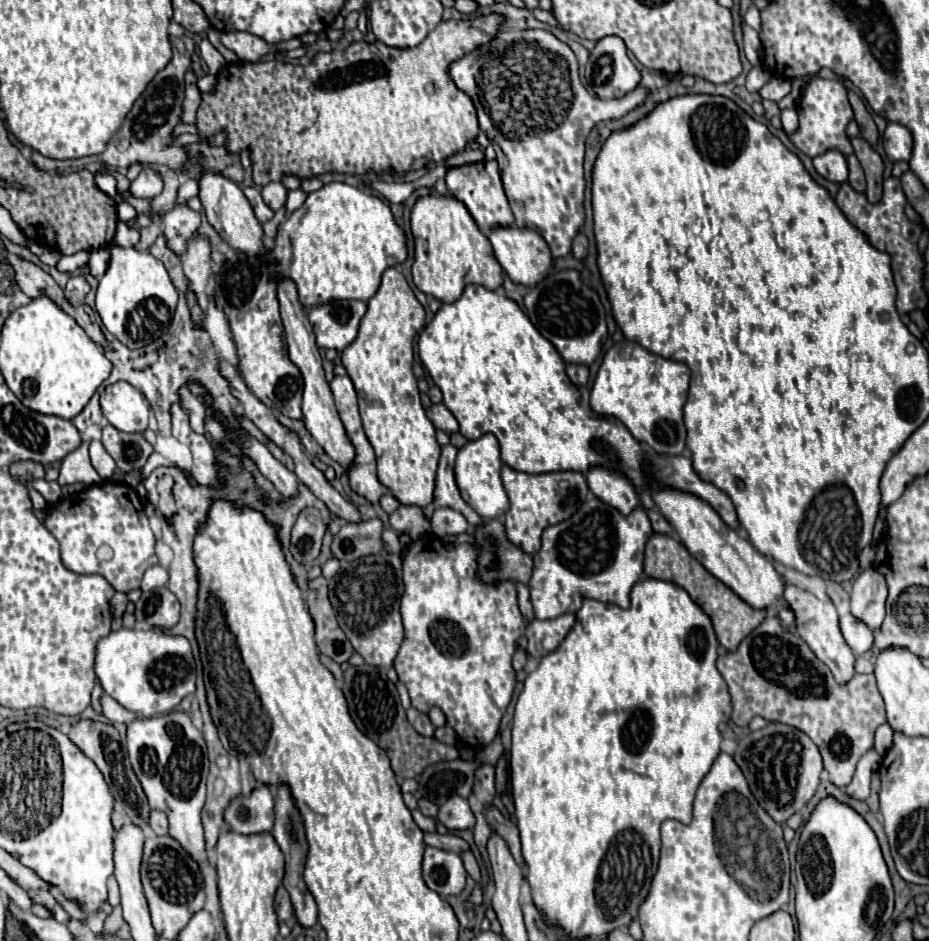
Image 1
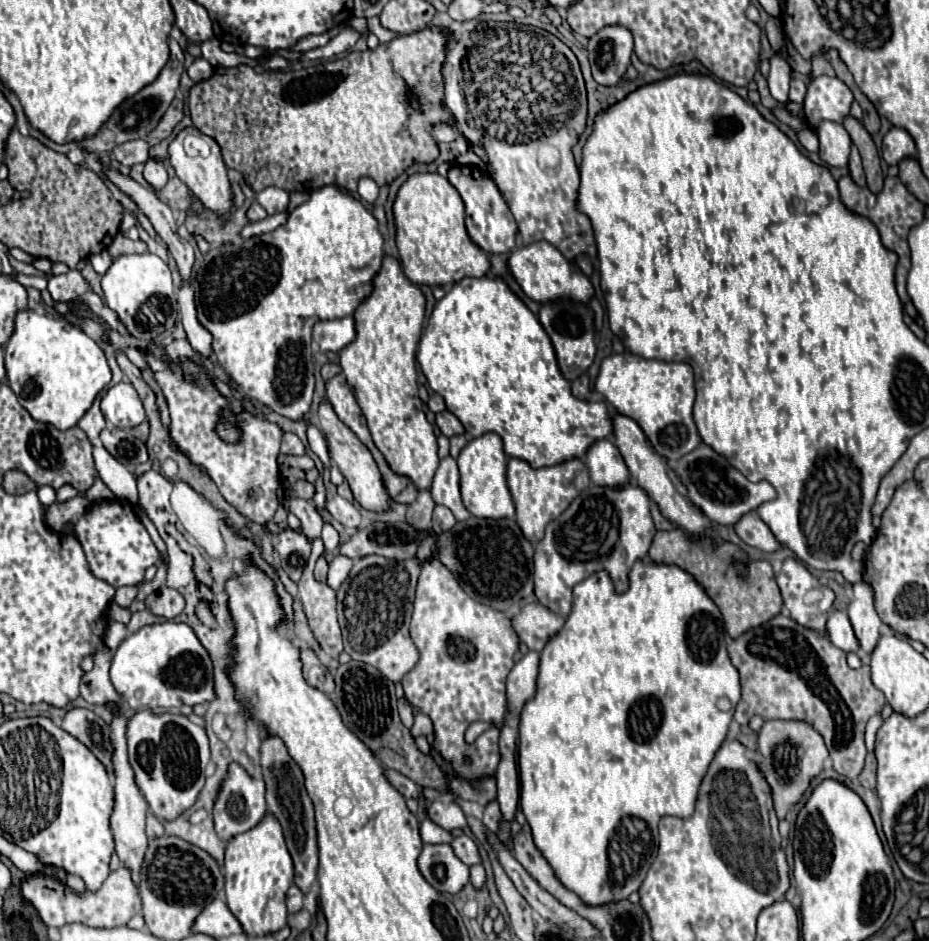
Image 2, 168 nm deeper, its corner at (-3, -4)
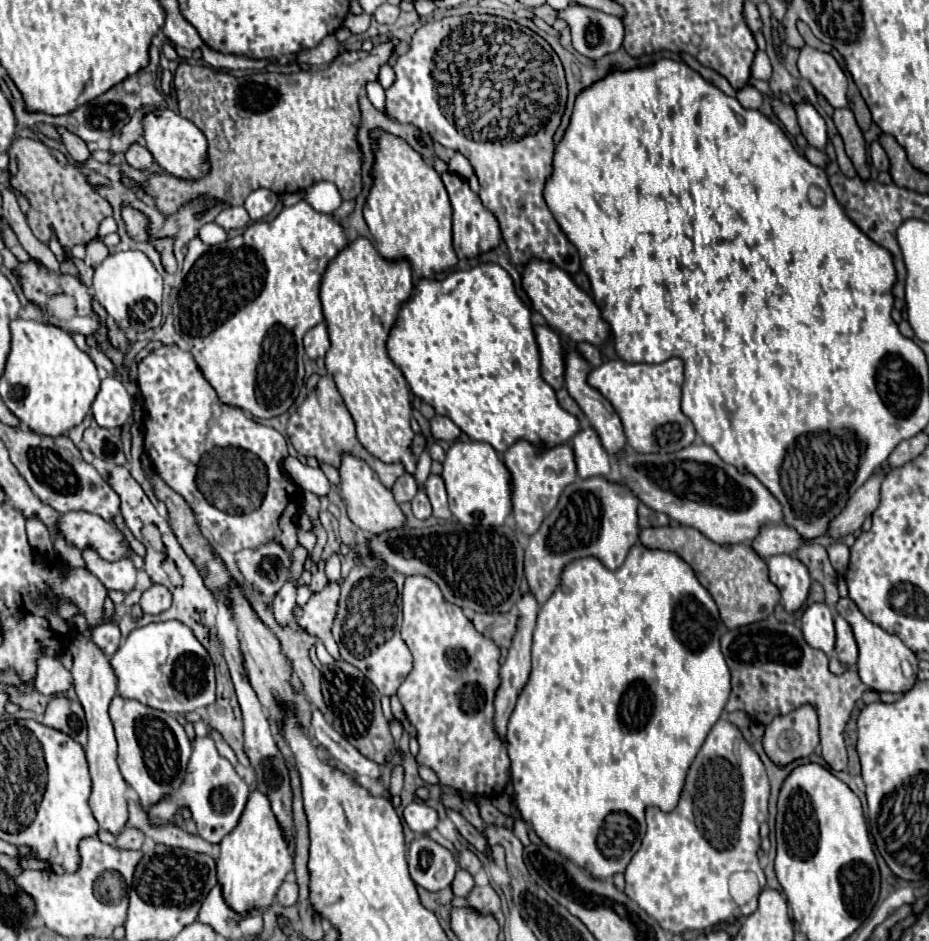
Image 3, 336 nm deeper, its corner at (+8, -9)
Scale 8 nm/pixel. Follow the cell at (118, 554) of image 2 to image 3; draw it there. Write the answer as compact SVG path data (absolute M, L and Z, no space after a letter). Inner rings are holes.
M92 547L82 549L82 557L86 563L86 569L92 575L96 575L108 591L118 589L122 593L128 593L134 589L136 569L130 557L122 557L118 561L106 561Z

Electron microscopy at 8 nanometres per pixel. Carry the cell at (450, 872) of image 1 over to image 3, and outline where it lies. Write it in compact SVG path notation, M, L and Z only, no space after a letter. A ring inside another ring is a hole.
M420 835L410 843L408 869L418 887L424 887L426 891L442 891L454 881L458 865L448 849L430 837Z

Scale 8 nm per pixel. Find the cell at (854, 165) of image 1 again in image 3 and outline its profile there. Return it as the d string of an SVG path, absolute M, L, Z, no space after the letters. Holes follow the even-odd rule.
M836 135L836 137L832 137L832 145L834 145L834 149L836 149L836 157L838 157L838 167L840 167L840 171L846 175L846 177L856 177L856 171L854 171L854 165L852 165L852 161L848 159L848 155L844 153L844 145L842 145L842 139Z

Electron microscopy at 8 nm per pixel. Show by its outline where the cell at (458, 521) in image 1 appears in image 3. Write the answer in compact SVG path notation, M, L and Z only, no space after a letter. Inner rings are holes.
M420 489L418 495L412 499L412 511L414 511L414 517L422 519L422 521L428 519L428 517L432 517L432 505L430 505L424 489Z

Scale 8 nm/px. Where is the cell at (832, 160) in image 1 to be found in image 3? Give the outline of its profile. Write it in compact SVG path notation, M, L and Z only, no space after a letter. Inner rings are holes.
M808 103L796 105L796 113L798 113L798 123L800 123L800 129L802 129L802 135L806 137L808 145L824 151L826 145L828 145L828 131L826 131L824 119Z

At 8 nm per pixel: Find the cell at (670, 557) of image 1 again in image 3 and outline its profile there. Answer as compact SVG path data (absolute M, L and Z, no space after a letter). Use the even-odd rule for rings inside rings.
M658 527L642 529L640 543L648 549L664 549L678 553L690 563L698 575L698 581L708 589L720 609L720 619L728 629L736 629L748 623L768 617L780 601L780 591L768 579L766 563L748 545L718 545L692 527Z

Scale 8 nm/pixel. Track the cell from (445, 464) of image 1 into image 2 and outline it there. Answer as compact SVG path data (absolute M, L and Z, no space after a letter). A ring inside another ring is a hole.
M447 456L439 462L439 468L437 468L435 478L433 478L431 494L433 494L433 500L437 504L447 506L457 520L467 520L471 516L461 502L459 470L457 470L457 462L451 456Z

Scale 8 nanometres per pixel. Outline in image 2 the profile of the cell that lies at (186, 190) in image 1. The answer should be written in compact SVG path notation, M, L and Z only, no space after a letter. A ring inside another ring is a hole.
M149 252L119 256L105 272L101 286L107 306L119 314L129 334L137 338L139 346L147 346L159 334L173 328L179 312L177 294L173 290L171 270L159 256Z

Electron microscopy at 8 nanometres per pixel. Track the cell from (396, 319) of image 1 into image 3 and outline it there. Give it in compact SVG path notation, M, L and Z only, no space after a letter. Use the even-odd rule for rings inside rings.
M360 237L352 241L346 249L342 249L336 259L328 265L322 287L320 287L320 299L324 307L324 317L330 333L332 347L326 353L326 371L332 375L354 423L356 423L356 435L358 441L364 445L368 453L378 457L384 463L402 463L408 473L416 471L416 455L412 453L412 439L414 431L410 427L410 391L408 383L402 375L402 371L392 363L386 341L390 337L392 327L398 321L400 307L410 299L412 295L412 269L408 263L388 263L374 245Z

